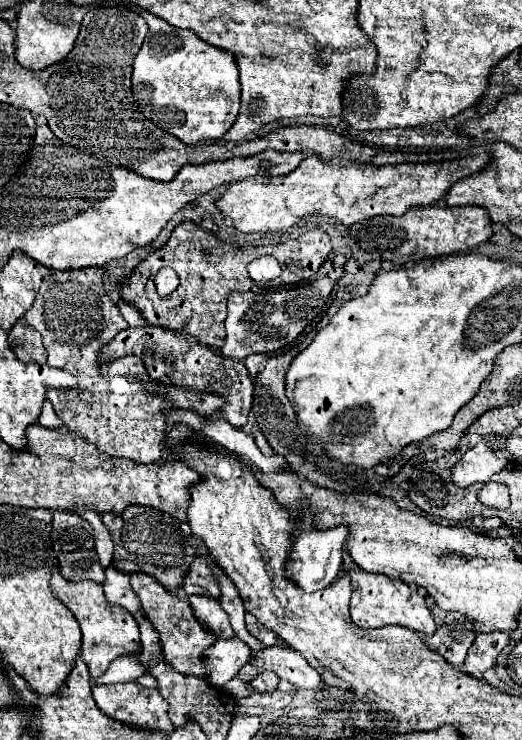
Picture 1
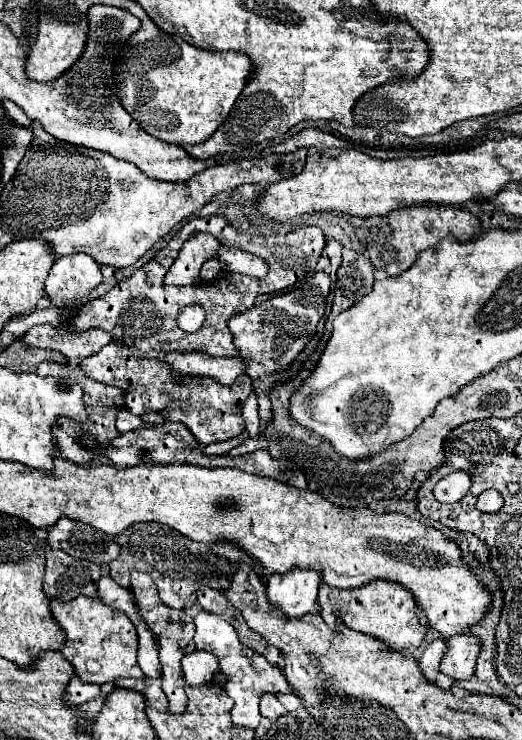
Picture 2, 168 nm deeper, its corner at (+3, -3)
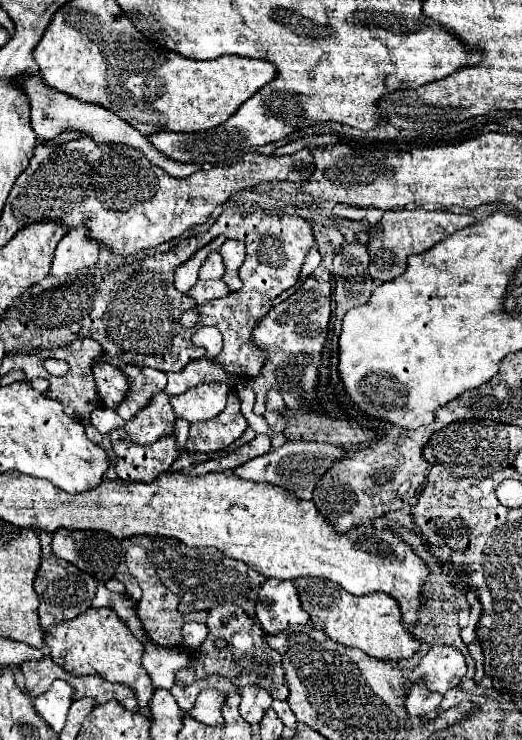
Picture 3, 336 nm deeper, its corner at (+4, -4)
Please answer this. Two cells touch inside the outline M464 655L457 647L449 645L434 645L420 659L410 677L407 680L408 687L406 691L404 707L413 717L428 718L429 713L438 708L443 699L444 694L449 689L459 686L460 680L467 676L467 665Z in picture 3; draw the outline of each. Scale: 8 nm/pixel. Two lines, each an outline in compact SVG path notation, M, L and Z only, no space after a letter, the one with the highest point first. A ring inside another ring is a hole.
M439 644L431 646L410 673L407 683L411 685L423 681L426 689L444 696L449 689L459 686L460 680L467 676L466 663L457 647Z
M423 681L408 685L404 707L413 717L428 718L429 713L438 708L443 695L438 692L431 692L423 685Z

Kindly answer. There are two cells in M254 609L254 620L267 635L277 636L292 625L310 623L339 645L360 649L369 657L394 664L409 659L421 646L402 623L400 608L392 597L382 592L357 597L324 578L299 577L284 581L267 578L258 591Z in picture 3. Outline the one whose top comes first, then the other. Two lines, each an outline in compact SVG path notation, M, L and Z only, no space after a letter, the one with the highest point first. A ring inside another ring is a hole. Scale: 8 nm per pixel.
M294 578L302 609L310 617L311 627L322 631L335 643L360 649L369 657L397 664L419 651L421 643L410 635L409 627L402 623L402 615L396 600L382 592L368 595L351 595L335 582L324 578Z
M267 578L258 591L254 609L255 622L270 636L277 636L292 625L310 623L308 613L302 609L298 588L293 580Z

